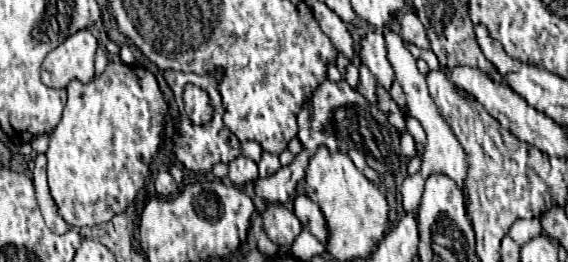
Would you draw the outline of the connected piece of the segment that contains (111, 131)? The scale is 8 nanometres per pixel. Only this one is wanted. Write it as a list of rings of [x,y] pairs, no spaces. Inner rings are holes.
[[[110,62],[100,78],[90,84],[72,80],[68,84],[68,102],[60,124],[50,134],[48,156],[48,188],[58,206],[58,214],[70,226],[96,226],[112,220],[112,216],[126,210],[134,202],[136,192],[144,186],[150,162],[158,152],[164,132],[166,102],[158,88],[158,82],[148,70],[134,70],[126,64]]]

